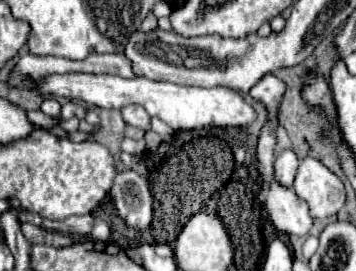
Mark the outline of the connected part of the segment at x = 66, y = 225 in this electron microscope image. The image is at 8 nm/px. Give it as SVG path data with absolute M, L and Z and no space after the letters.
M20 211L18 219L22 223L32 223L32 225L38 225L46 231L60 231L60 233L66 233L66 235L90 235L90 231L94 227L92 215L80 215L80 217L74 215L74 217L68 217L68 219L62 219L62 221L50 221L50 219L36 215L36 213Z

